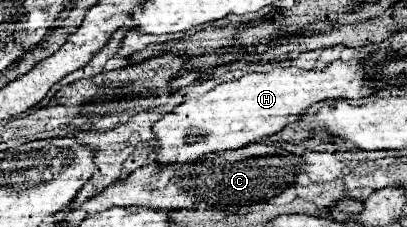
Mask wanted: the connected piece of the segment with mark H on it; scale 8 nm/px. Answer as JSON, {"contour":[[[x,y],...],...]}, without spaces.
{"contour":[[[333,61],[321,71],[285,67],[269,73],[247,73],[241,79],[221,83],[209,93],[177,105],[153,125],[153,135],[159,143],[155,147],[155,161],[189,163],[207,155],[219,155],[227,149],[239,149],[281,131],[317,101],[367,97],[373,89],[365,85],[367,79],[361,63],[363,61]]]}

